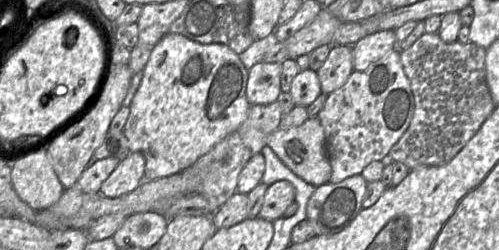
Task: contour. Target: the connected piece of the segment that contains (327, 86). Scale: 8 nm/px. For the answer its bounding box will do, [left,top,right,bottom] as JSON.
[316,46,353,95]

